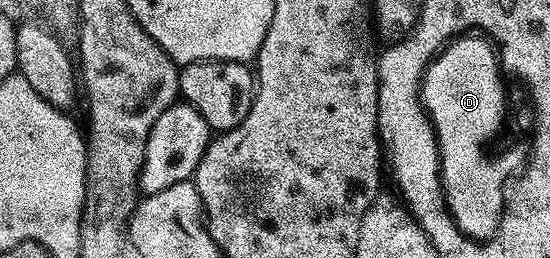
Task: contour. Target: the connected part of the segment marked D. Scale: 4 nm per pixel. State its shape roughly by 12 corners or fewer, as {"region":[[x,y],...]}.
{"region":[[453,38],[420,84],[444,202],[463,235],[493,239],[527,146],[491,163],[502,64]]}

